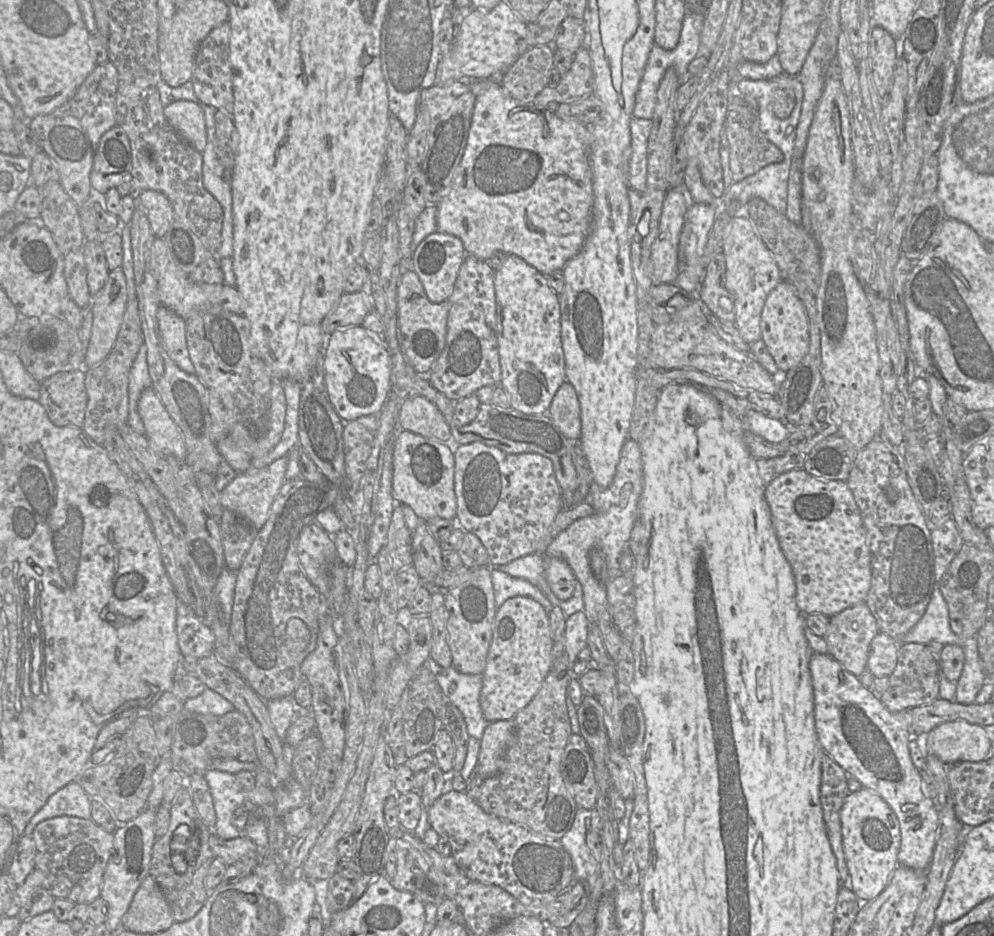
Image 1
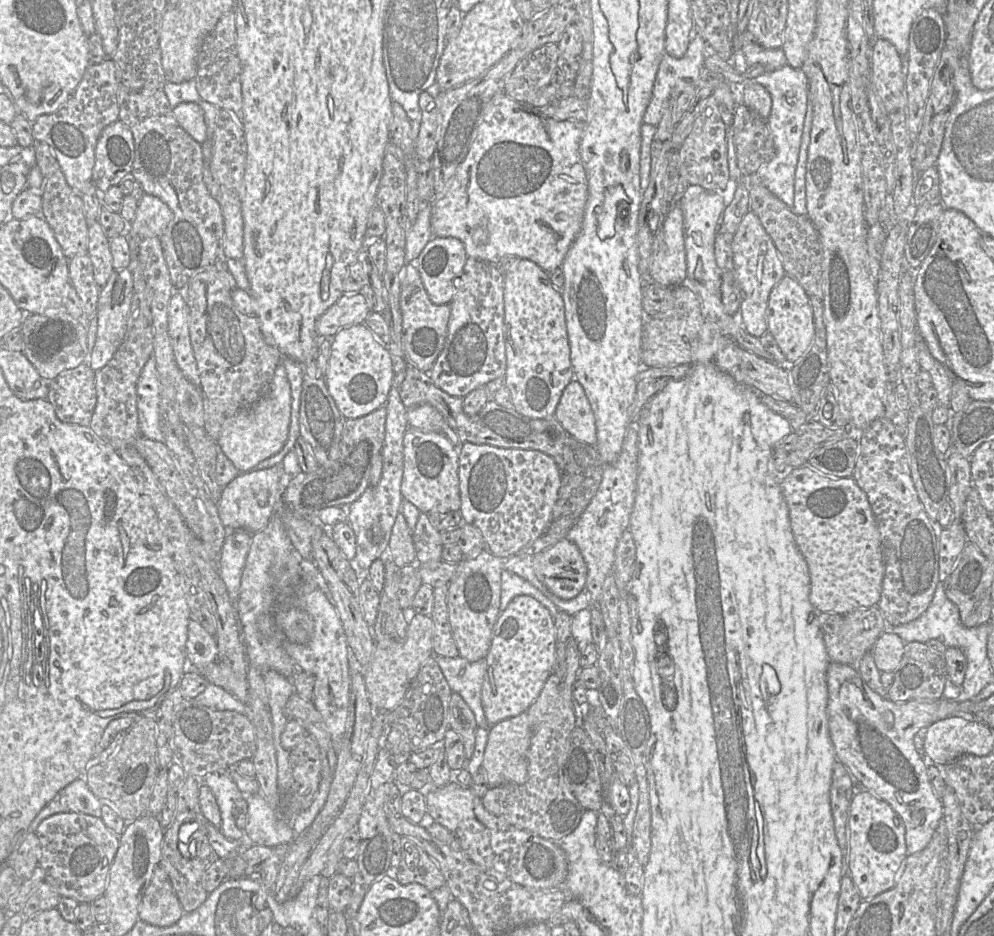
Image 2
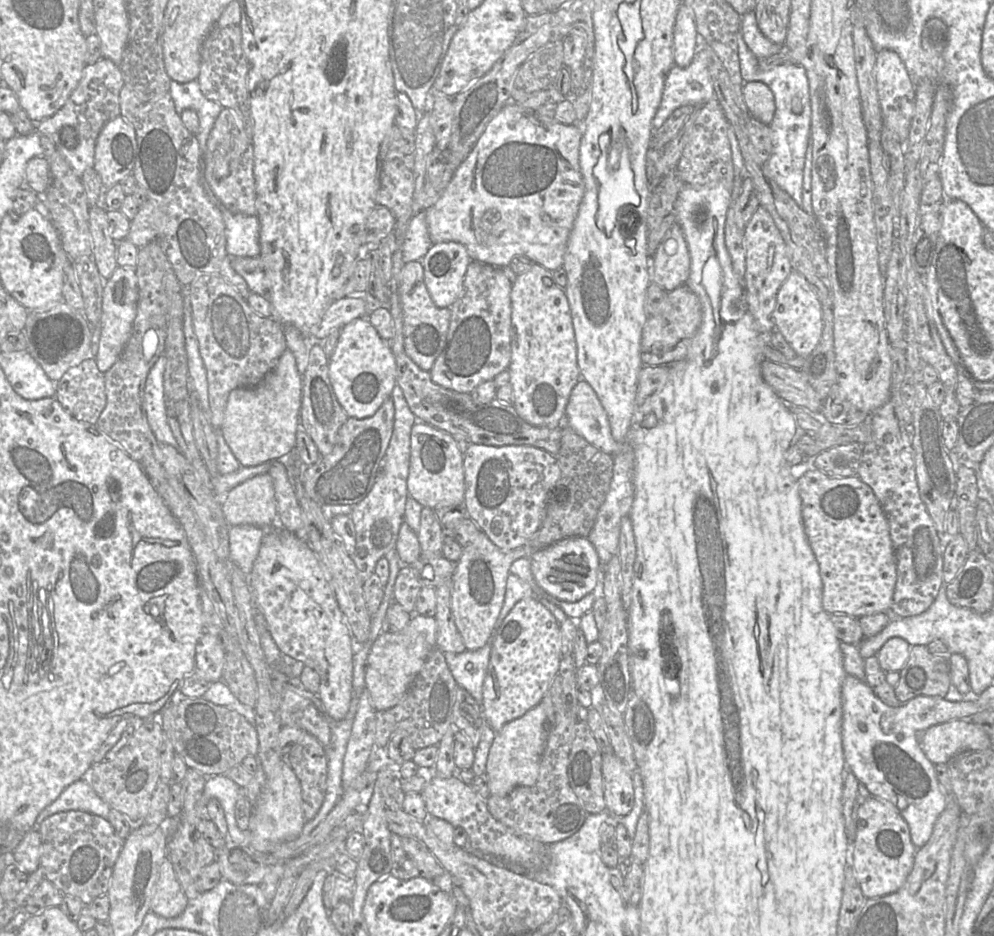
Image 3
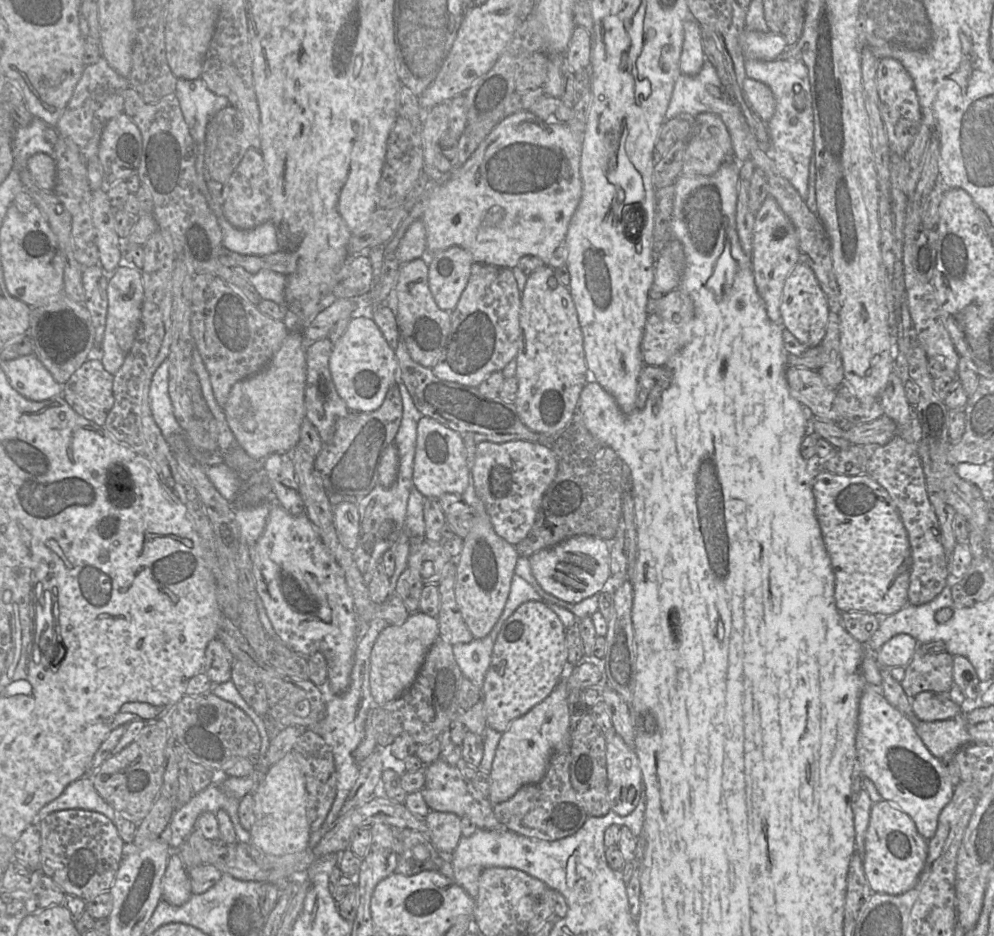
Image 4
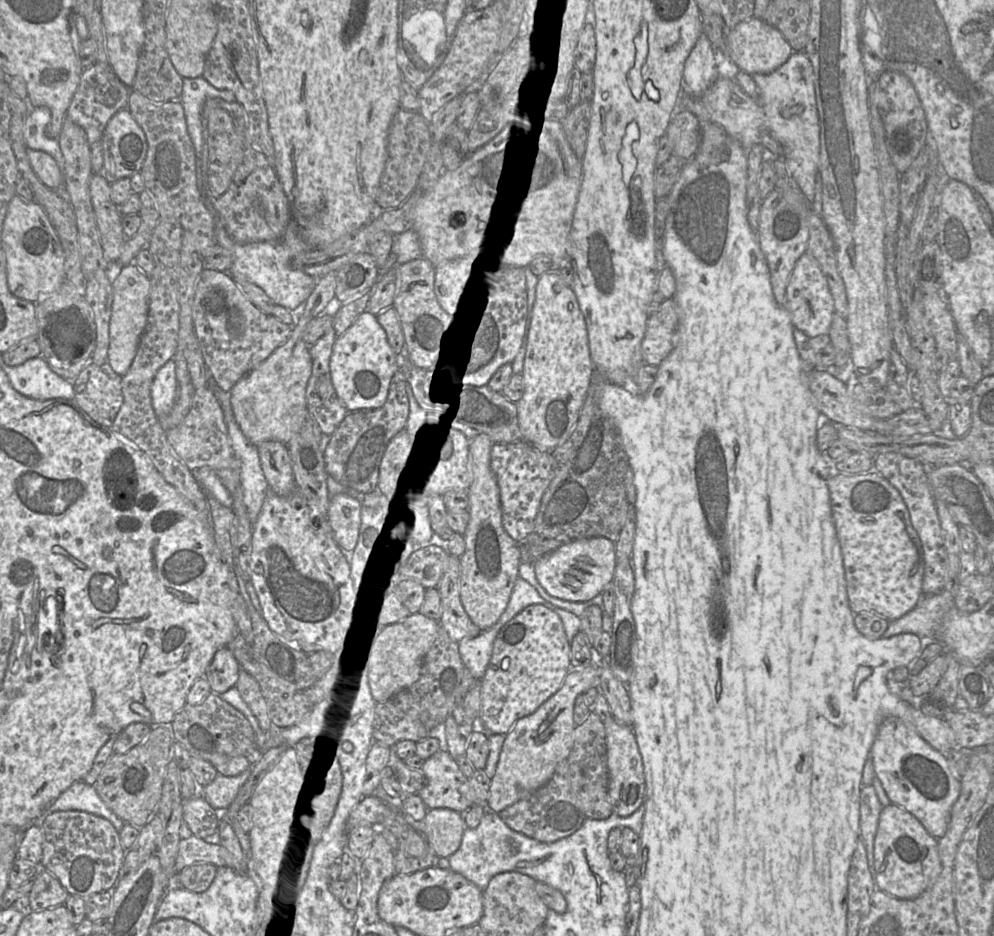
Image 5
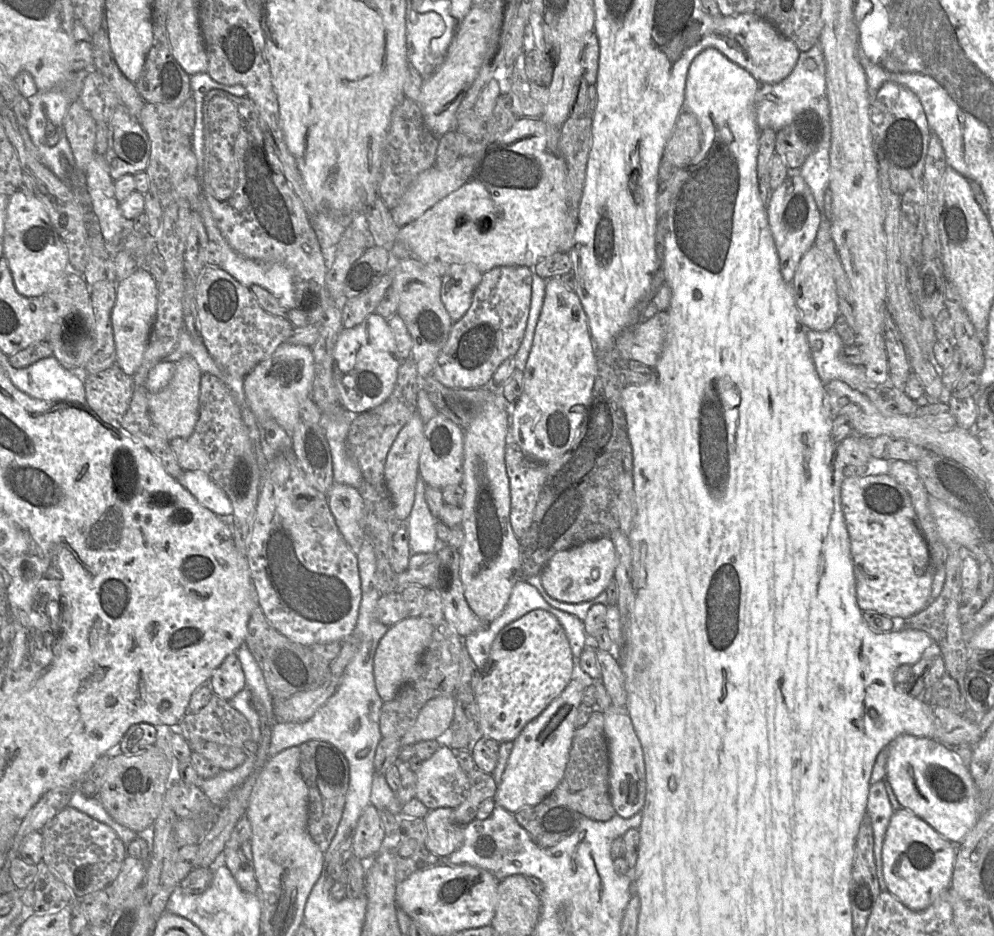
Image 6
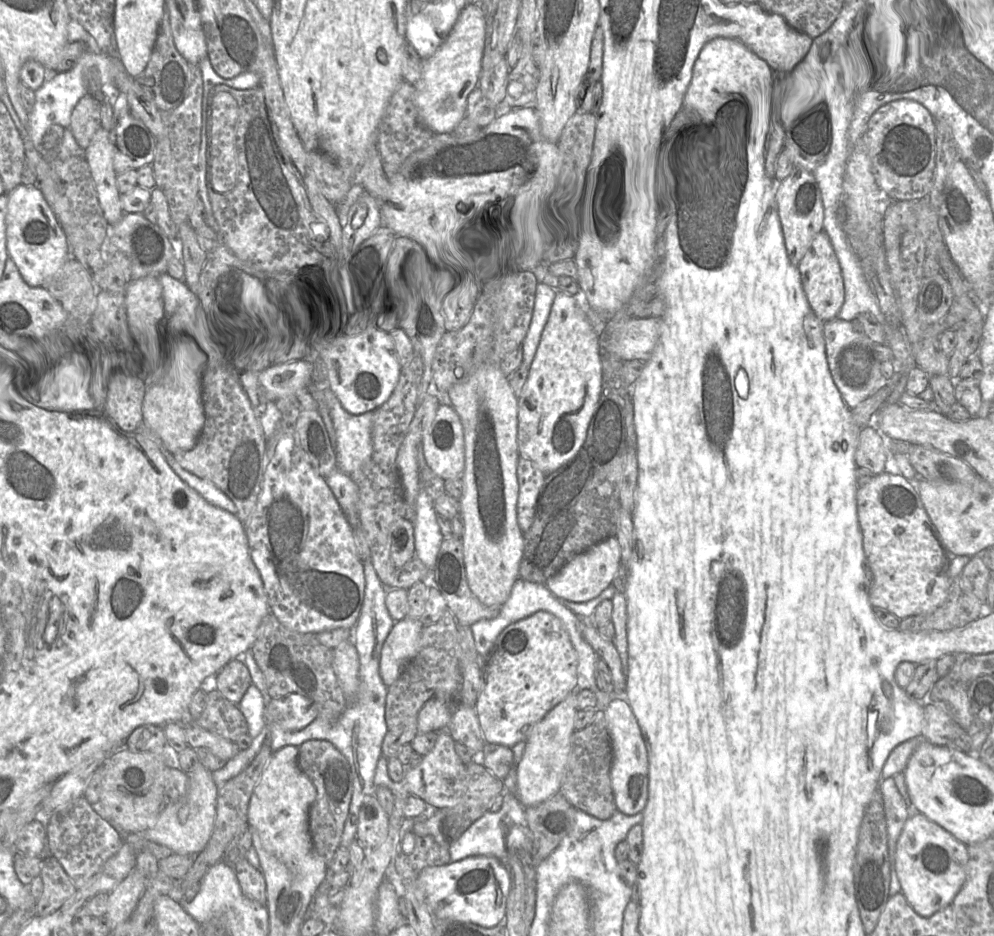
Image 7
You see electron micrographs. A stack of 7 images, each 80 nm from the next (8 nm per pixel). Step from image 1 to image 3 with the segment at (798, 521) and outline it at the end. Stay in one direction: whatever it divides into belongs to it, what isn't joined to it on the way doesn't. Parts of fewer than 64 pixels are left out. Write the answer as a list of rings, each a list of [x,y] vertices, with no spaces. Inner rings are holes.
[[[819,470],[802,475],[798,481],[801,516],[805,534],[817,560],[822,580],[822,605],[830,614],[860,618],[888,612],[897,580],[894,548],[889,524],[873,490],[858,476],[838,477]]]

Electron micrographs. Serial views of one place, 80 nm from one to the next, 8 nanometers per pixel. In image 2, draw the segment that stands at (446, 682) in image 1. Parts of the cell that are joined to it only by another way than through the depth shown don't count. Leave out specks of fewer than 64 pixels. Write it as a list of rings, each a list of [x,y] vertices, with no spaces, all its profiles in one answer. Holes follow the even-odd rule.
[[[458,656],[455,658],[436,657],[453,693],[459,694],[472,710],[478,728],[489,729],[482,706],[481,692],[487,671],[486,658],[469,662]]]

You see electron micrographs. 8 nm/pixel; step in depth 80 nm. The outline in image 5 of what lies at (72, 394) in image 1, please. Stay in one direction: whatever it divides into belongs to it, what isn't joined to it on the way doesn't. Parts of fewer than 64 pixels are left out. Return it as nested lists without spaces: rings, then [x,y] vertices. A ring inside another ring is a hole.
[[[89,363],[73,383],[74,401],[95,422],[112,427],[123,404],[122,377],[110,364]]]

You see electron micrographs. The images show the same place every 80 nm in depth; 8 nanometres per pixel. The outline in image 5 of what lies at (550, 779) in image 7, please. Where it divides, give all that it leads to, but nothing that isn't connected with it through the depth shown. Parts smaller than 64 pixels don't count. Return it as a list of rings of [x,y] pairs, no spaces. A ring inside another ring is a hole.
[[[599,662],[584,668],[570,667],[562,686],[533,714],[520,719],[505,736],[491,781],[487,809],[499,814],[544,786],[573,746],[573,708],[576,698],[599,684]]]

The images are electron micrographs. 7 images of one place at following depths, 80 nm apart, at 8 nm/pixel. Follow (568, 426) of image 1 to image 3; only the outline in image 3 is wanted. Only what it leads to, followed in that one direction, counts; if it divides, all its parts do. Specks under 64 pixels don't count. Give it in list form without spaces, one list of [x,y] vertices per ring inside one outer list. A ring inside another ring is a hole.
[[[581,379],[573,387],[565,409],[565,423],[586,441],[610,455],[622,450],[623,443],[617,442],[610,429],[607,413],[590,384]]]

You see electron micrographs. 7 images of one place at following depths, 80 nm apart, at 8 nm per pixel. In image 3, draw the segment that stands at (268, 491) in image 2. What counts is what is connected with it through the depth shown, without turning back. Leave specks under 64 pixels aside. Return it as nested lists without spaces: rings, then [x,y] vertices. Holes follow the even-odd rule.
[[[268,473],[256,475],[219,497],[230,526],[253,525],[271,529],[278,523],[274,483]]]

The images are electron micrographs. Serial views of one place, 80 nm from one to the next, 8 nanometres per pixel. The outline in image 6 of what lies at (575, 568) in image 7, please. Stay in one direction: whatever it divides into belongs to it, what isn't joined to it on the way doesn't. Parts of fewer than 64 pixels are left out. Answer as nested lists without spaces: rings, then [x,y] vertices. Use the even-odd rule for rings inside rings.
[[[600,538],[554,555],[540,574],[546,594],[560,602],[579,604],[595,599],[612,580],[617,565],[617,555],[611,538]]]

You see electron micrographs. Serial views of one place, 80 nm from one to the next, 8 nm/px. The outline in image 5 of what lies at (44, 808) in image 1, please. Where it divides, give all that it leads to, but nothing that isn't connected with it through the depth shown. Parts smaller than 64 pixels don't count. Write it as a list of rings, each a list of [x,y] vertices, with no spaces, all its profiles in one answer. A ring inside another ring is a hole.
[[[80,780],[64,790],[46,809],[46,814],[66,810],[88,812],[110,821],[120,832],[123,822],[100,798],[94,785]]]

